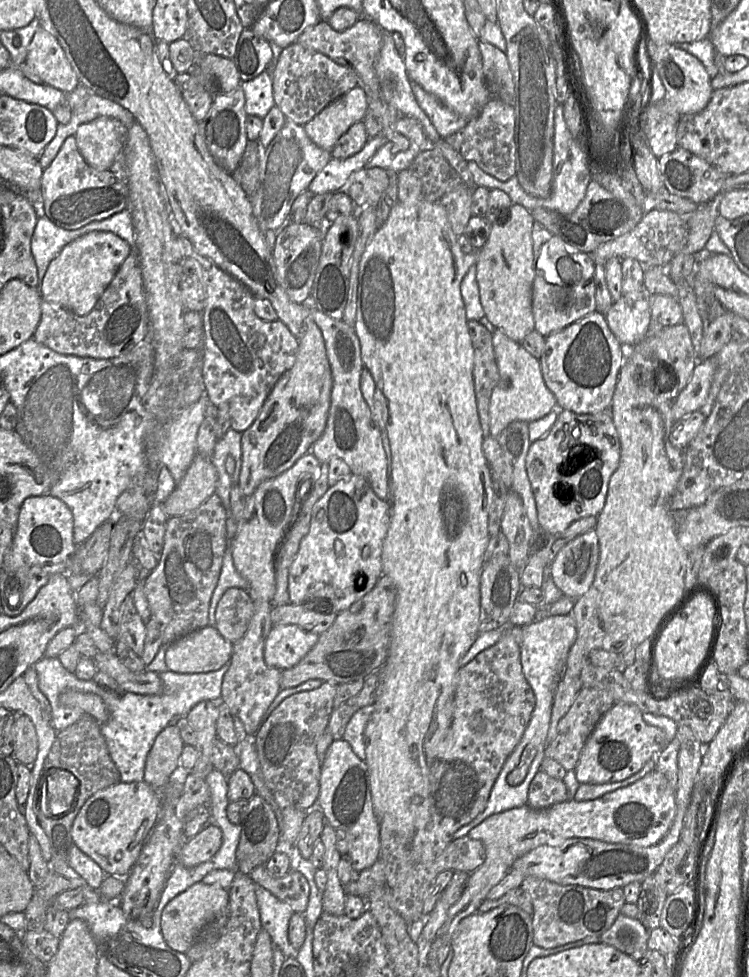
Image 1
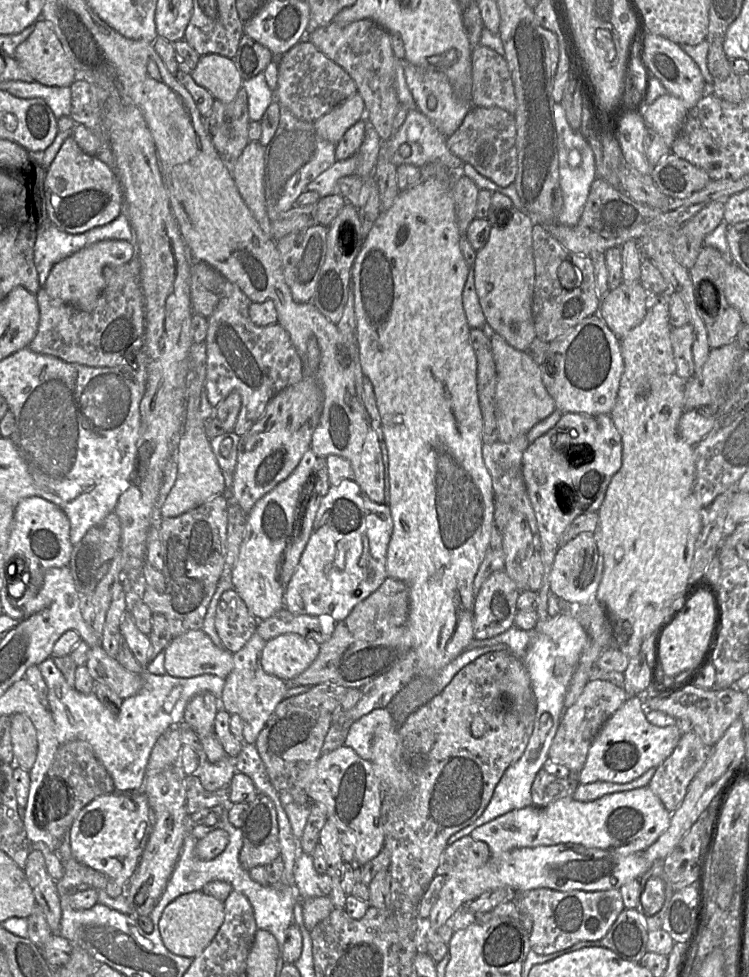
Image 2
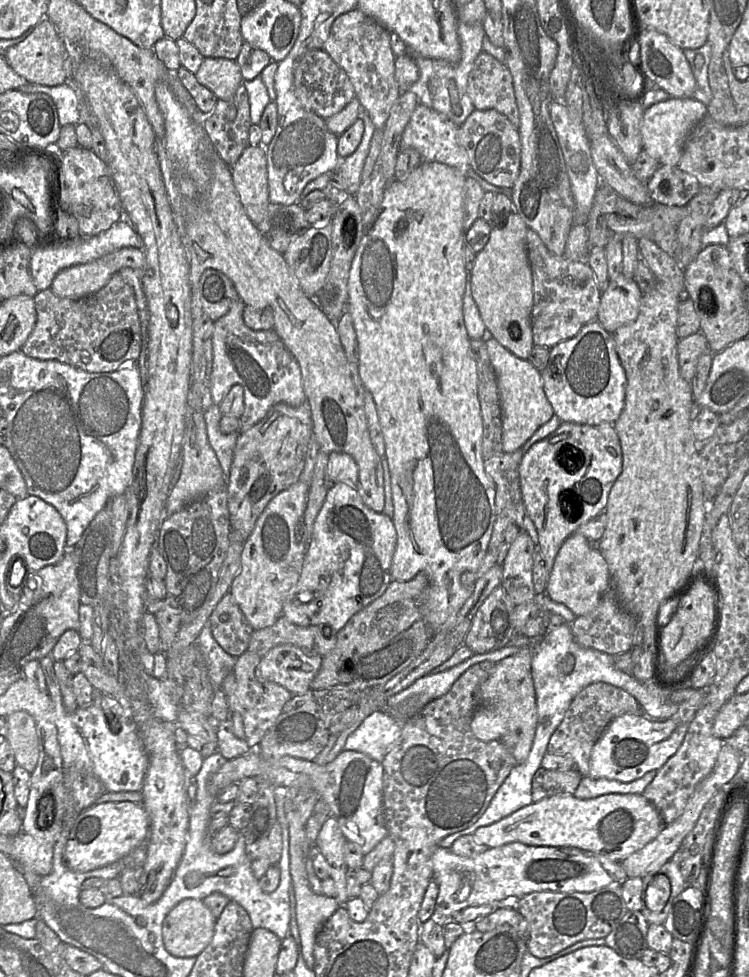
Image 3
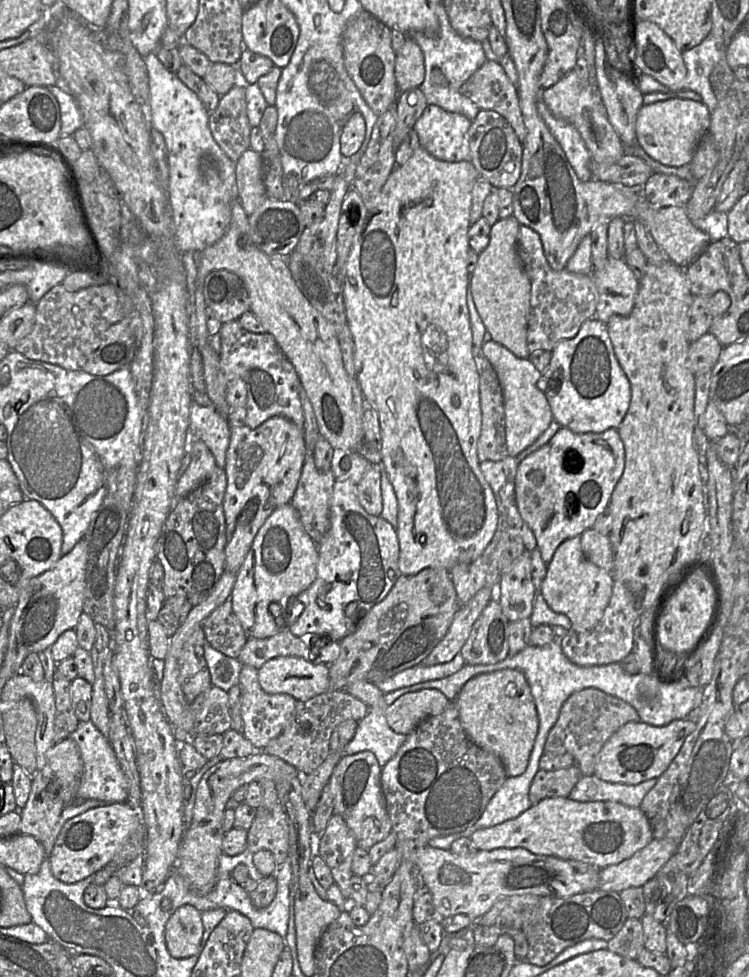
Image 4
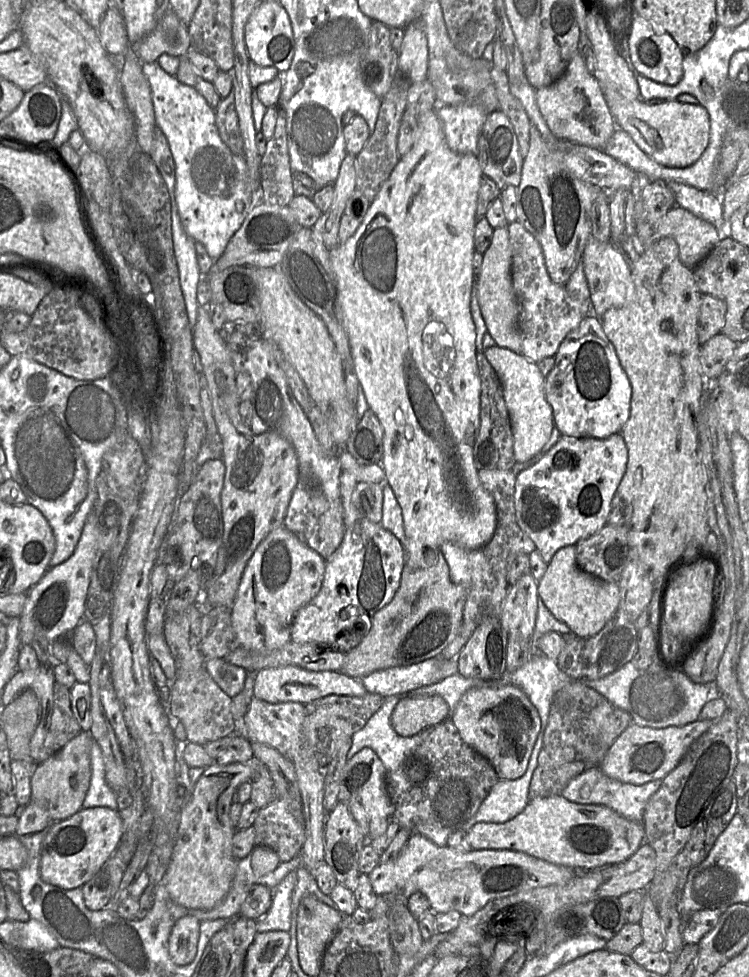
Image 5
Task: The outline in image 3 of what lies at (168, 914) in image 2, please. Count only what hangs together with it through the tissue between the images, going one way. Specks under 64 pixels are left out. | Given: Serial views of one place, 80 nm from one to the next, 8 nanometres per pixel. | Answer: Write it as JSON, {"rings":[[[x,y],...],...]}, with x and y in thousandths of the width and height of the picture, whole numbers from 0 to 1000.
{"rings":[[[248,919],[220,939],[216,962],[234,980],[263,980],[280,965],[290,941],[271,921]]]}

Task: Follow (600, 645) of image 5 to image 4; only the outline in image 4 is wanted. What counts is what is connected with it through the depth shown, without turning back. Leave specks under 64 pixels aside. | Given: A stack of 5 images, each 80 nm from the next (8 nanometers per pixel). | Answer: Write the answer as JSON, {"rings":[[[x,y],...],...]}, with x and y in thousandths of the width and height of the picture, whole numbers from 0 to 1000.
{"rings":[[[820,593],[817,610],[797,639],[782,646],[736,641],[753,670],[773,682],[796,682],[826,679],[844,666],[849,650],[848,637],[853,634],[853,617],[826,593]]]}

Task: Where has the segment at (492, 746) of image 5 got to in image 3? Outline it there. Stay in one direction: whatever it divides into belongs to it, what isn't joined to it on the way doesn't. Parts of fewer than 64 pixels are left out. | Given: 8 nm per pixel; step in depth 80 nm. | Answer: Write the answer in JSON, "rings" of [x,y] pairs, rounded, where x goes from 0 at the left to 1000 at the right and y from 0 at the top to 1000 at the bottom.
{"rings":[[[694,664],[662,679],[636,708],[629,748],[641,758],[668,758],[682,767],[690,782],[702,779],[717,744],[716,713],[709,693],[712,664]]]}

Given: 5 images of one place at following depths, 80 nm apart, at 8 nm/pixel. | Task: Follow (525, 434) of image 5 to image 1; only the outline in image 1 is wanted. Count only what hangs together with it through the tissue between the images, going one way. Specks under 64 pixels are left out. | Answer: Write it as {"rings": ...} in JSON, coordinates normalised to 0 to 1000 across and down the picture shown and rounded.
{"rings":[[[668,337],[657,342],[657,347],[666,391],[656,402],[653,426],[654,444],[662,446],[685,431],[696,430],[706,433],[724,428],[744,416],[744,409],[728,393],[720,367]]]}

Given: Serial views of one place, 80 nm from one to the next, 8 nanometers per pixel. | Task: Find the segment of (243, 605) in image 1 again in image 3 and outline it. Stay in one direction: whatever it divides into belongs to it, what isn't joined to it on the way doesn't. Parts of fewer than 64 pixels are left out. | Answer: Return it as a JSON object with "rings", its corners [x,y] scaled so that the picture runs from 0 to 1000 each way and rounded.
{"rings":[[[304,606],[287,621],[278,638],[286,654],[308,671],[316,673],[331,664],[339,644],[308,606]]]}

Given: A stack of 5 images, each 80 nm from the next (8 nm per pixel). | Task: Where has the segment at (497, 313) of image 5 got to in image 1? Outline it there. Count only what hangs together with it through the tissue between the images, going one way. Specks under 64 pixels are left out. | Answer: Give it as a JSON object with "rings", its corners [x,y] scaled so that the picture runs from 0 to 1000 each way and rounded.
{"rings":[[[685,209],[670,229],[658,229],[646,253],[638,257],[636,269],[641,308],[652,328],[688,350],[714,338],[710,319],[713,223],[700,211]]]}

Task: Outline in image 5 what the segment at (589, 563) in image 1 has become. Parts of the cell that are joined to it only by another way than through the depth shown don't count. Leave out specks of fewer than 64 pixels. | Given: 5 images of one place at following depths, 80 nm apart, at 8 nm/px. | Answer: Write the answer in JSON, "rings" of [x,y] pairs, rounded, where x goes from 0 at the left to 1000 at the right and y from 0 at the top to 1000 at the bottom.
{"rings":[[[769,558],[748,561],[730,577],[725,591],[717,596],[717,607],[730,623],[746,636],[761,643],[761,648],[772,652],[789,652],[797,649],[821,628],[826,616],[825,597],[808,595],[782,586],[769,575]]]}

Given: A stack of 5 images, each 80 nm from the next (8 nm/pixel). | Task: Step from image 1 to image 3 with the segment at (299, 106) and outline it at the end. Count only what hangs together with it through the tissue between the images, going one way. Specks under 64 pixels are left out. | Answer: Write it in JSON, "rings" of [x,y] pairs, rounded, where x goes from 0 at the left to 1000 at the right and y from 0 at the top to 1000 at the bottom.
{"rings":[[[414,51],[393,72],[393,95],[403,107],[431,122],[457,114],[473,100],[473,89],[461,73],[433,51]]]}

